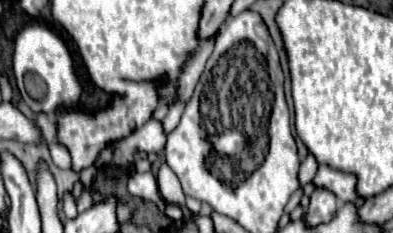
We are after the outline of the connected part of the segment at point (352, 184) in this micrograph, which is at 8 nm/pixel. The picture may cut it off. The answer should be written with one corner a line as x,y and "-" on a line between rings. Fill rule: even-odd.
322,164
318,168
318,174
314,178
314,184
318,188
326,188
326,190
334,192
342,202
354,202
358,198
358,192
356,192
356,176
352,176
348,172
334,170
334,168
328,168
326,164

